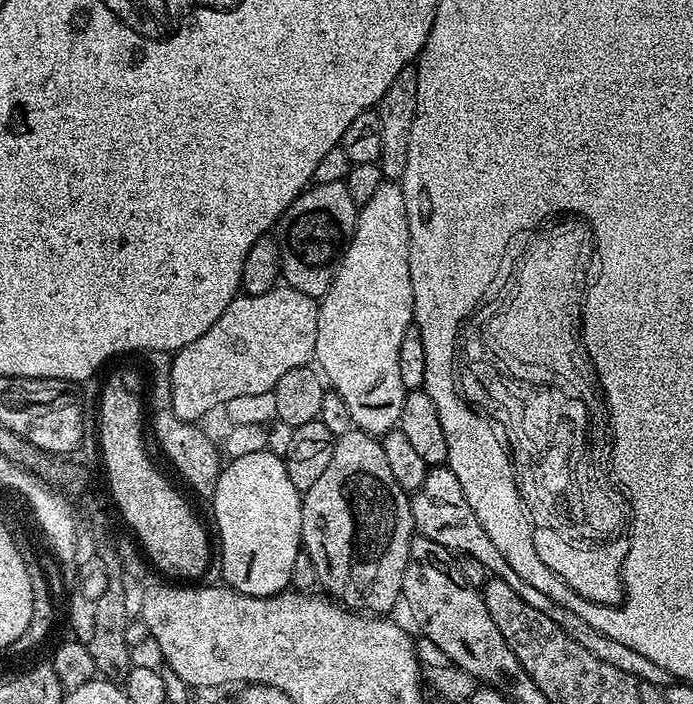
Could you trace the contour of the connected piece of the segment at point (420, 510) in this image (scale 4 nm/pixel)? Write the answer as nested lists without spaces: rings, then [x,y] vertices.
[[[447,466],[429,467],[424,485],[417,492],[411,493],[410,499],[412,517],[419,535],[438,542],[438,546],[447,548],[457,557],[478,558],[478,562],[482,562],[482,566],[486,566],[489,574],[495,579],[506,582],[506,586],[510,586],[510,590],[514,590],[514,594],[518,594],[534,610],[545,614],[546,618],[554,622],[560,629],[565,630],[570,638],[578,642],[584,649],[589,650],[600,661],[607,662],[610,666],[625,671],[626,674],[634,674],[635,677],[640,677],[643,681],[650,682],[651,685],[659,688],[673,683],[673,676],[663,670],[662,666],[655,665],[650,661],[650,658],[643,657],[630,646],[625,646],[622,642],[605,636],[590,623],[583,621],[578,614],[574,613],[574,610],[559,605],[554,598],[547,597],[542,593],[542,590],[535,589],[530,583],[522,582],[522,578],[518,578],[518,574],[514,574],[514,566],[510,566],[510,562],[506,562],[506,558],[502,558],[498,546],[494,546],[494,542],[490,542],[490,538],[486,538],[486,530],[482,530],[482,522],[478,522],[478,514],[474,514],[474,510],[470,510],[470,502],[466,502],[466,494],[462,494],[462,482],[458,482],[458,478],[454,478],[454,474]]]

